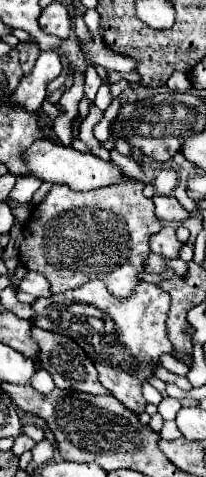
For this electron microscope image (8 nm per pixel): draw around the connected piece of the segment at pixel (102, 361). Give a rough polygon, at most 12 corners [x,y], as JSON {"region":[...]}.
{"region":[[95,279],[37,299],[33,325],[75,339],[101,385],[145,411],[169,293]]}

